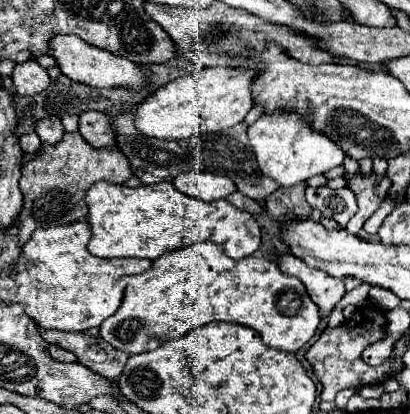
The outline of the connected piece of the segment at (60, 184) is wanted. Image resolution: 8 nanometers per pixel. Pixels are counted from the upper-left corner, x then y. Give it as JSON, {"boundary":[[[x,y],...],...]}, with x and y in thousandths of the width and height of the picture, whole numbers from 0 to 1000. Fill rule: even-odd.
{"boundary":[[[159,321],[139,350],[105,350],[80,389],[56,399],[56,423],[46,452],[56,466],[56,505],[46,514],[46,592],[61,592],[80,558],[105,548],[134,548],[159,539],[183,539],[212,524],[207,461],[232,437],[300,442],[320,428],[320,403],[310,379],[271,360],[227,360],[202,341],[193,321]]]}

